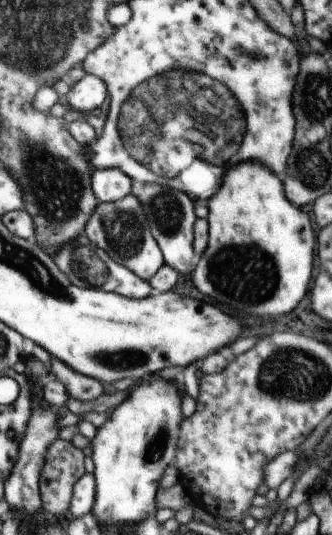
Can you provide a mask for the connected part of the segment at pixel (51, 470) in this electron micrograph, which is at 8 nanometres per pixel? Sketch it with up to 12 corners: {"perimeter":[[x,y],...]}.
{"perimeter":[[56,439],[39,476],[41,508],[66,519],[86,472],[82,449]]}

